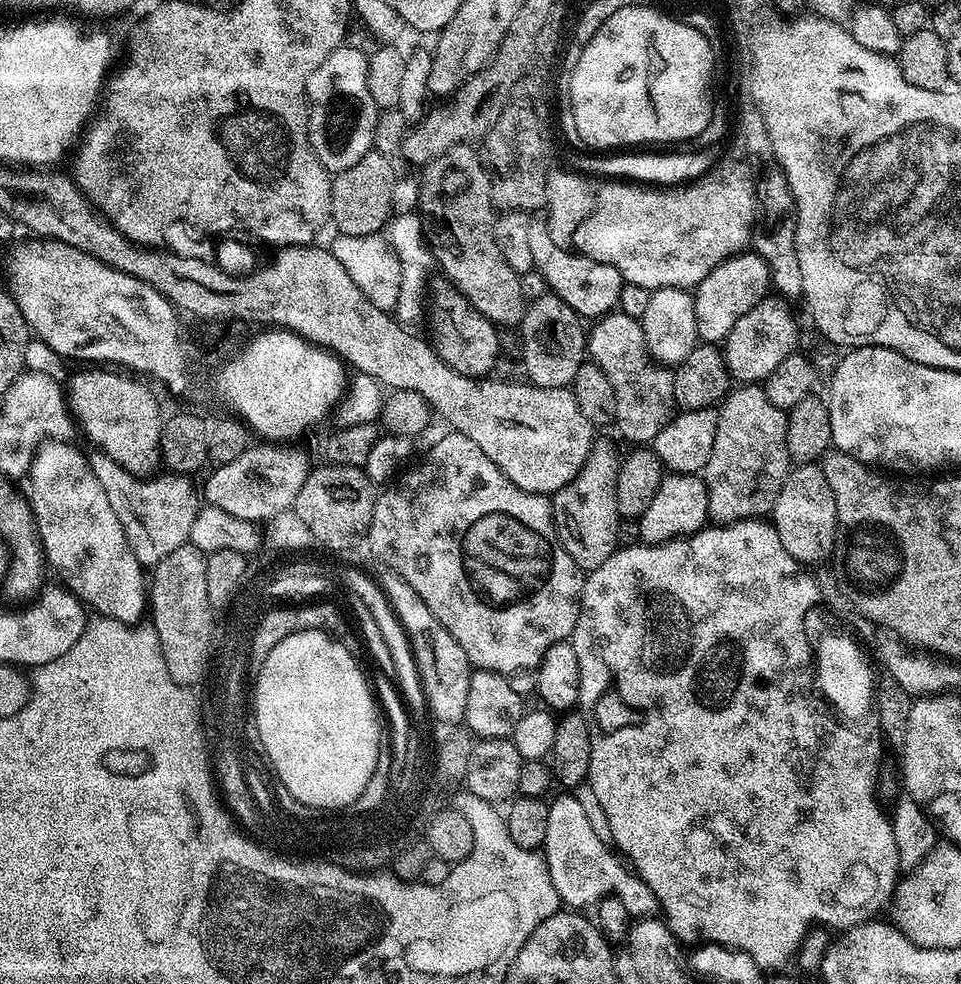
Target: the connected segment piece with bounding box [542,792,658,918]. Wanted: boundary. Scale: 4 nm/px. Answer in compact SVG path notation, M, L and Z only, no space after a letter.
M564 792L552 799L548 804L546 818L546 838L542 855L547 862L547 870L550 874L551 884L555 892L560 896L561 903L572 910L584 910L584 907L595 907L604 897L613 895L619 898L622 906L626 907L626 912L632 918L644 918L651 915L653 909L657 909L656 895L650 890L649 886L638 876L635 871L629 870L622 862L611 853L609 846L602 844L597 839L591 825L573 793Z

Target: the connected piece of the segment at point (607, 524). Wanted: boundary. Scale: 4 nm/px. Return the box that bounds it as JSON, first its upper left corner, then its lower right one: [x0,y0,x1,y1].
[551,448,621,572]

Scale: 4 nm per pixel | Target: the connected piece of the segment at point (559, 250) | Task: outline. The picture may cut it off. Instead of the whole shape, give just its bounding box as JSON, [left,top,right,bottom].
[530,222,624,318]

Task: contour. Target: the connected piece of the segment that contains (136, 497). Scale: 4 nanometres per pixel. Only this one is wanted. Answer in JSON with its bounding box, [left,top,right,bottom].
[87,448,200,566]

